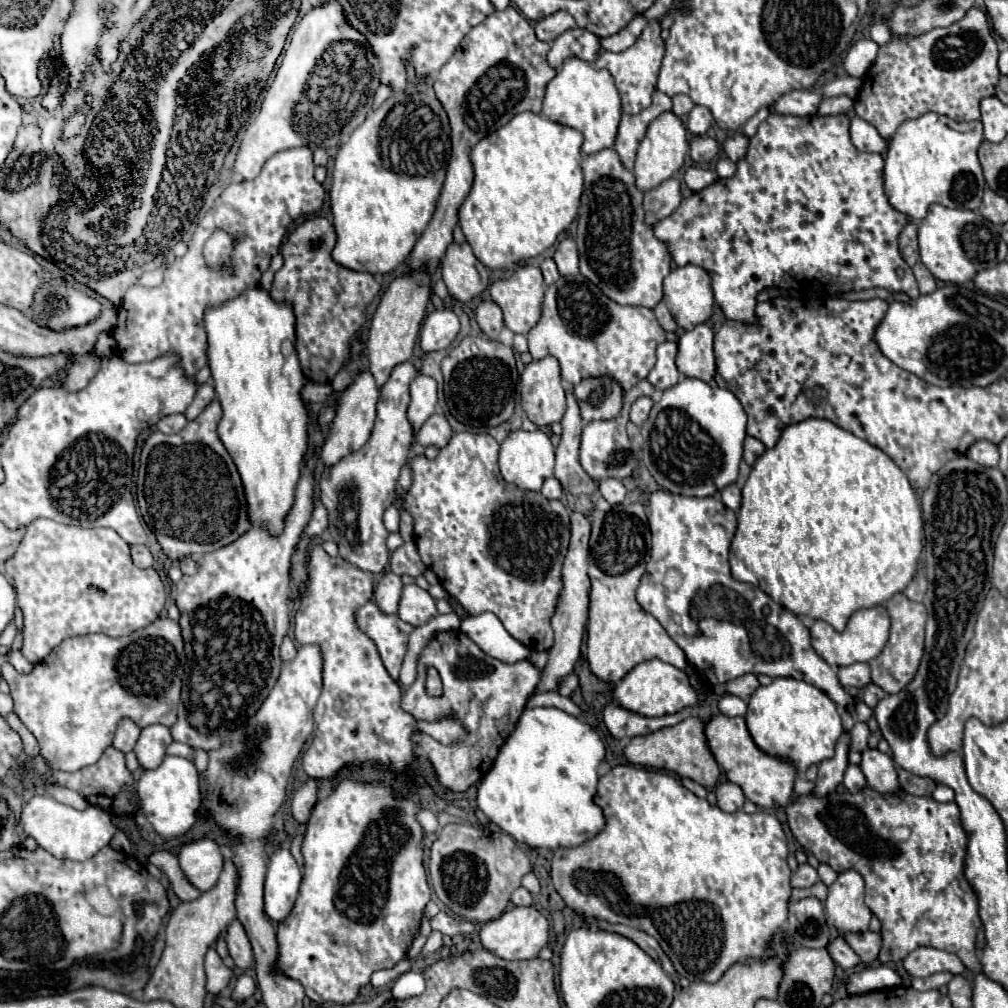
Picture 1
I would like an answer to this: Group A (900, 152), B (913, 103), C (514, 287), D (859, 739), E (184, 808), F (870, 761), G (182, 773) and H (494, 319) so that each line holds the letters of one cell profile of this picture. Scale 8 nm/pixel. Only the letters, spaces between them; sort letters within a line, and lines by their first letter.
A
B
C
D
E G
F
H

